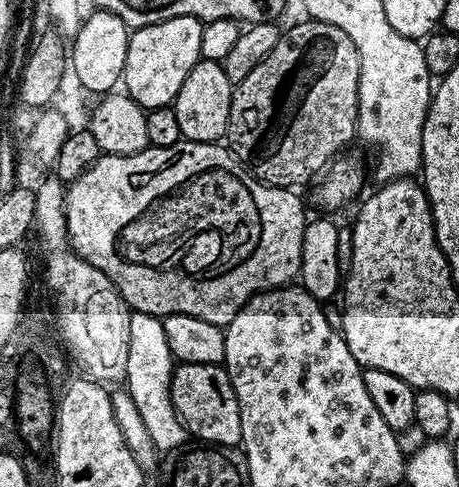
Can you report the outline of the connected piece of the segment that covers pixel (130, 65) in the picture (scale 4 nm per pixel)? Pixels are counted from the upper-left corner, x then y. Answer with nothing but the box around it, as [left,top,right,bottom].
[121,16,204,110]

